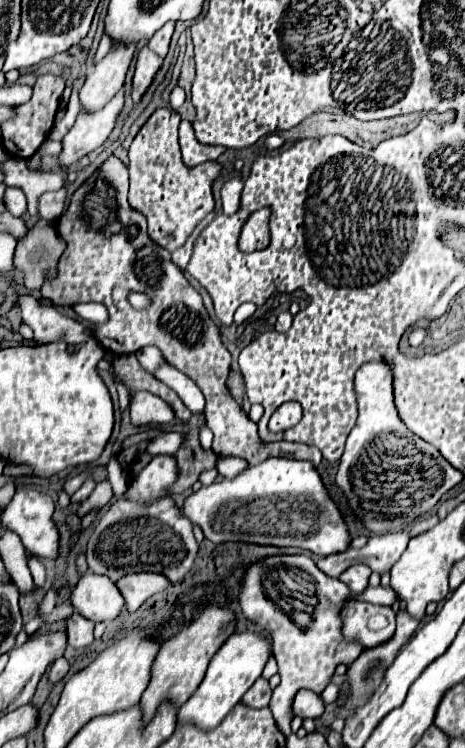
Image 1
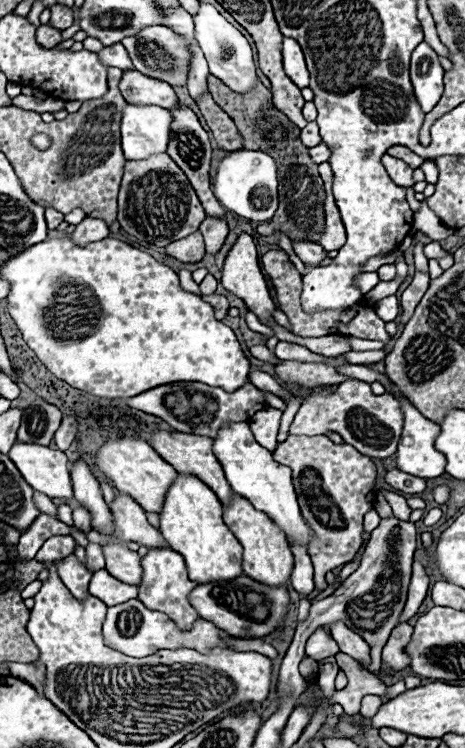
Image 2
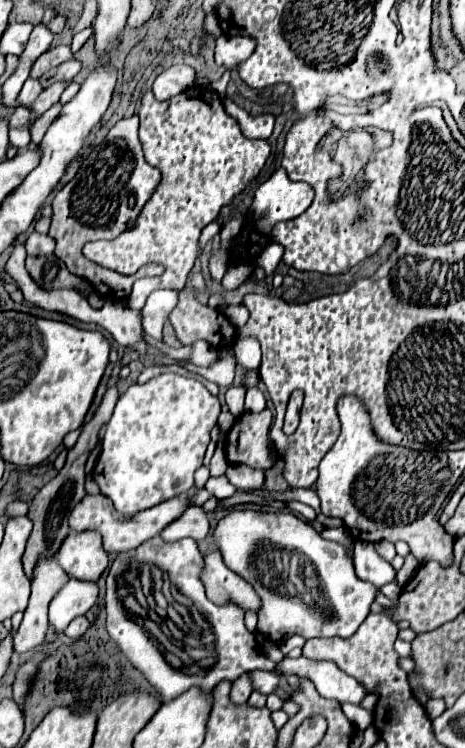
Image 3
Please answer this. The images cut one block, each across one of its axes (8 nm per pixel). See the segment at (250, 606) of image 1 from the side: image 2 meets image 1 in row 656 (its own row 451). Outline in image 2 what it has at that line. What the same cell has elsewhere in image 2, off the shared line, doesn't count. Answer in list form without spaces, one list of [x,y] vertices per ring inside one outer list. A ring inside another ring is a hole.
[[[290,434],[282,444],[278,444],[278,448],[274,450],[274,460],[292,468],[300,512],[312,530],[308,554],[310,554],[312,564],[314,564],[314,582],[316,582],[318,590],[324,590],[328,586],[324,574],[328,570],[334,570],[336,566],[350,562],[350,558],[354,558],[354,554],[362,546],[362,530],[364,530],[362,520],[364,520],[366,510],[374,508],[376,466],[370,458],[358,454],[358,450],[354,450],[348,444],[338,446],[326,436],[296,436],[296,434]]]

